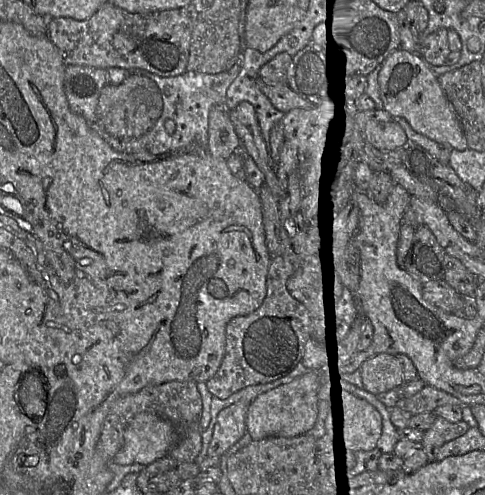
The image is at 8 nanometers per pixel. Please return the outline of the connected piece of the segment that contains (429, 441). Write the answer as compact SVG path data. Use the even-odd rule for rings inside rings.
M436 417L431 428L424 432L421 443L428 462L434 462L444 444L464 435L469 428L469 425L464 421L451 423L442 417Z

